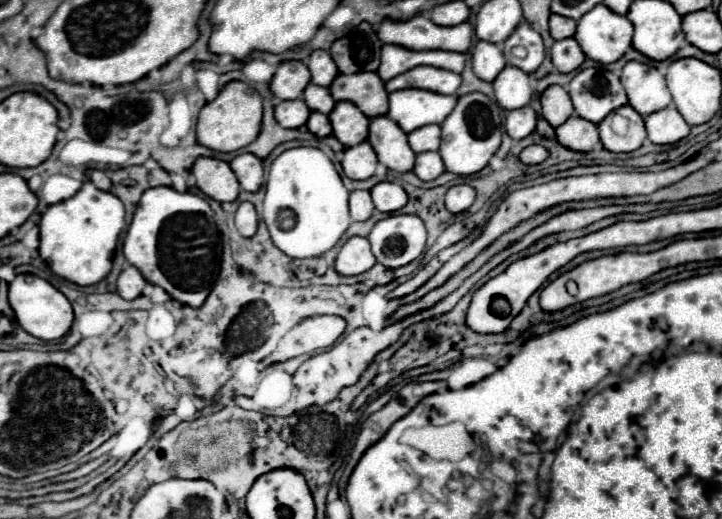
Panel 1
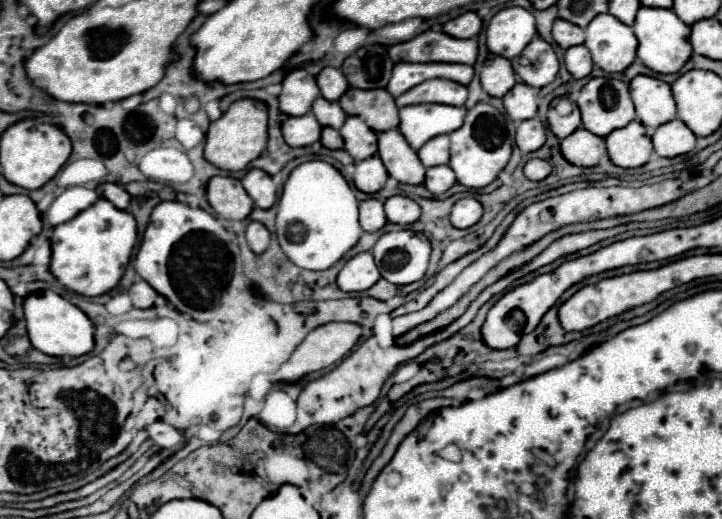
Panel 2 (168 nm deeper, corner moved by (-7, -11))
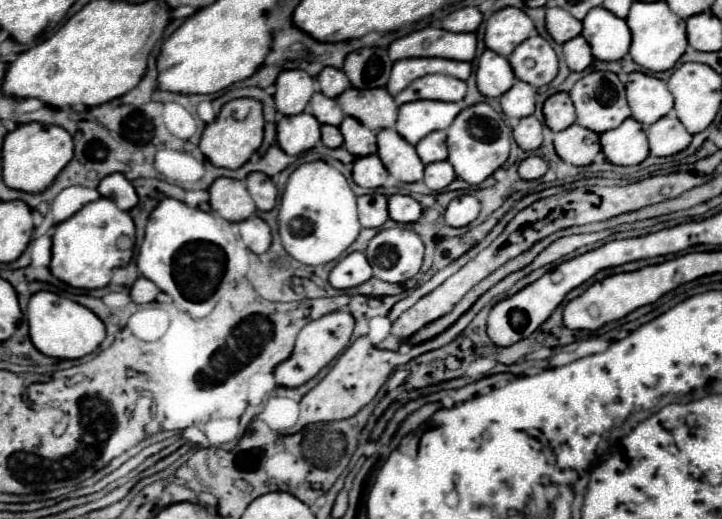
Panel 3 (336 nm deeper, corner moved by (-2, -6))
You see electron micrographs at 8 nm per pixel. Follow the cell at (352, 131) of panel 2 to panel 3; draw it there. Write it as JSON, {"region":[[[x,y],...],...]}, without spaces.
{"region":[[[347,116],[341,124],[339,130],[343,134],[343,146],[357,158],[361,156],[369,156],[377,152],[377,142],[375,142],[375,134],[371,130],[367,130],[361,122],[357,122],[355,118]]]}

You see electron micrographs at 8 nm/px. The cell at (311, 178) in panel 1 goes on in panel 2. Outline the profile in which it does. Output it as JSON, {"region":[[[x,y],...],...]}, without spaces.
{"region":[[[306,161],[296,169],[292,169],[278,199],[276,235],[286,257],[294,265],[310,271],[324,271],[332,267],[338,259],[342,259],[348,253],[348,247],[354,247],[358,243],[362,235],[362,229],[358,225],[358,199],[354,197],[350,185],[346,183],[346,179],[340,175],[338,169],[334,169],[326,161]]]}

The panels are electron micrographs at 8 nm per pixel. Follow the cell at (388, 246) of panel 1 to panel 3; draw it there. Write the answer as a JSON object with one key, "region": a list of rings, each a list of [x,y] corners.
{"region":[[[409,228],[381,230],[365,250],[373,276],[383,282],[403,284],[413,278],[423,262],[423,242]]]}

